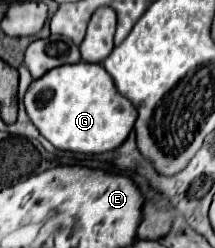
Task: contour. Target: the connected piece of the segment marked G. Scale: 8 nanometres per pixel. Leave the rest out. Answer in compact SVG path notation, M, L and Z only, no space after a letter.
M86 62L54 68L34 80L26 90L24 106L46 140L60 150L82 154L102 154L118 148L128 138L138 118L136 108L128 98L118 94L114 80L104 66Z

